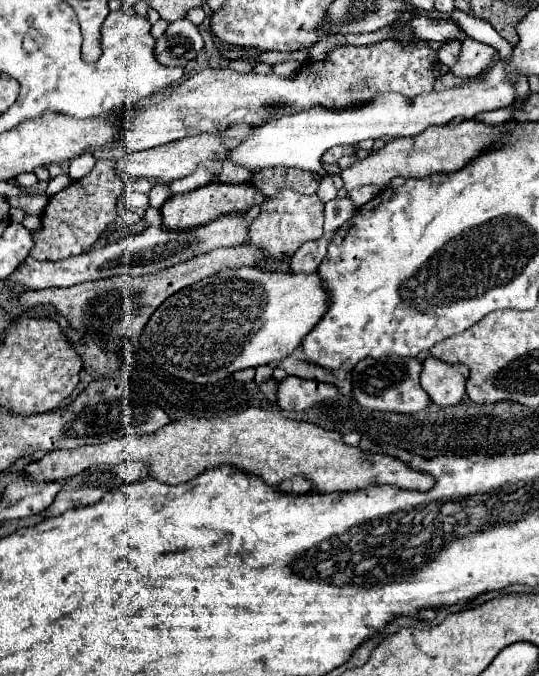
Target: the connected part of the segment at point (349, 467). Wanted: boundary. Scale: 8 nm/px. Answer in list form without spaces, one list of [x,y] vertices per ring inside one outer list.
[[[247,408],[241,410],[233,416],[227,418],[181,418],[173,420],[167,426],[159,428],[153,434],[143,434],[143,436],[123,436],[123,438],[113,438],[111,442],[97,444],[97,446],[79,446],[73,450],[53,450],[47,452],[41,460],[31,462],[25,466],[25,474],[33,476],[35,480],[63,480],[73,474],[83,472],[89,466],[97,464],[119,464],[119,462],[129,462],[129,460],[145,460],[149,462],[149,476],[165,482],[165,484],[181,484],[189,482],[195,476],[199,476],[205,470],[219,468],[219,466],[235,466],[237,470],[261,478],[269,486],[277,486],[283,480],[293,480],[293,476],[303,476],[309,482],[313,482],[315,490],[319,494],[331,494],[331,492],[347,492],[347,490],[363,490],[369,484],[395,484],[403,490],[431,490],[435,486],[433,476],[419,472],[411,466],[407,466],[403,460],[393,458],[389,454],[373,454],[359,450],[357,446],[345,444],[343,436],[339,432],[325,432],[323,428],[309,424],[309,422],[297,422],[281,416],[275,410],[261,410],[261,408]]]

